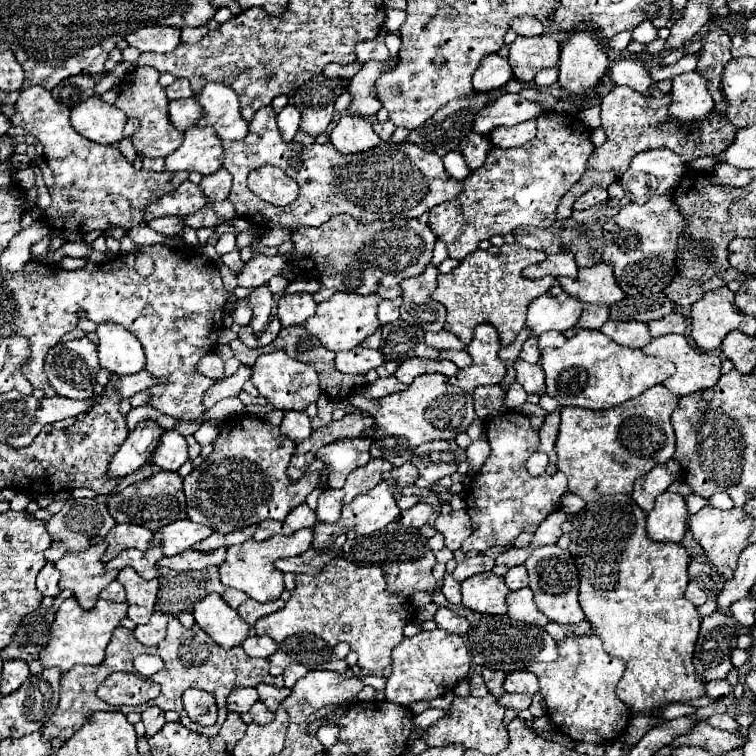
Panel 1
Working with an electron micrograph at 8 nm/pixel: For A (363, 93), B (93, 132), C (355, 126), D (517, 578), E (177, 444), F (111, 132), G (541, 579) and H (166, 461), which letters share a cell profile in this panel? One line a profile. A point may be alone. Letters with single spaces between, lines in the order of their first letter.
A
B F
C
D
E H
G

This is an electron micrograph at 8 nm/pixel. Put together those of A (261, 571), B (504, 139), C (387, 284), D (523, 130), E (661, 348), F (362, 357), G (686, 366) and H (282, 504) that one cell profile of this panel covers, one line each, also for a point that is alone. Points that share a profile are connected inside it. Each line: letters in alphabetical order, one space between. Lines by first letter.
A
B D
C
E G
F
H

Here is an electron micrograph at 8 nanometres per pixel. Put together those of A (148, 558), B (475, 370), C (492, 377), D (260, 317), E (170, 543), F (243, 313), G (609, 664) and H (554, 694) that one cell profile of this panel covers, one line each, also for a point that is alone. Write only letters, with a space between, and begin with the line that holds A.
A
B C
D
E
F
G H

